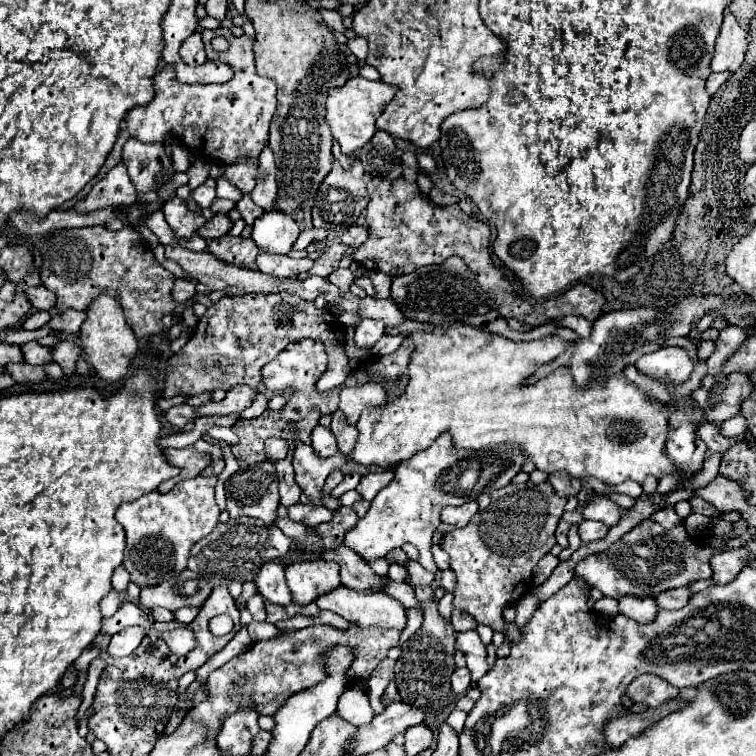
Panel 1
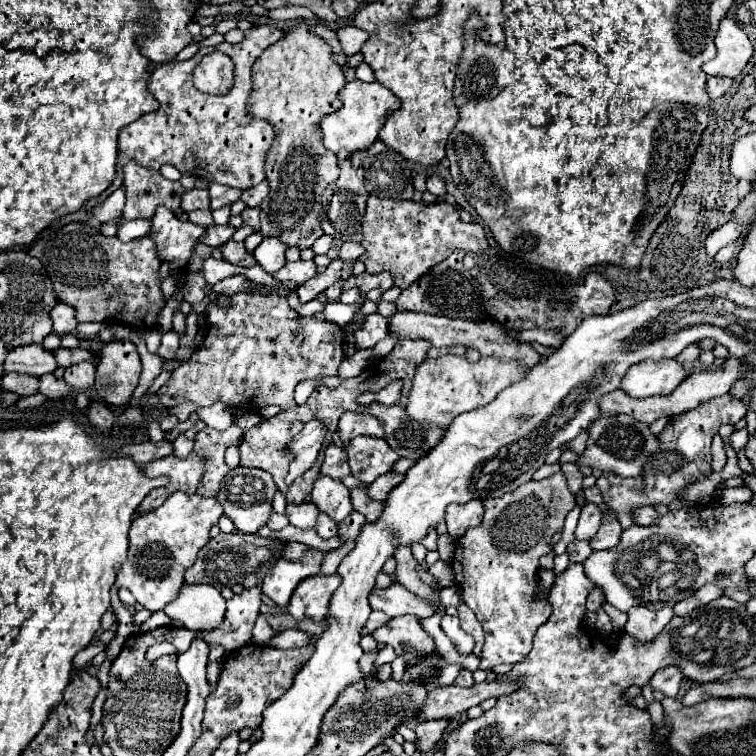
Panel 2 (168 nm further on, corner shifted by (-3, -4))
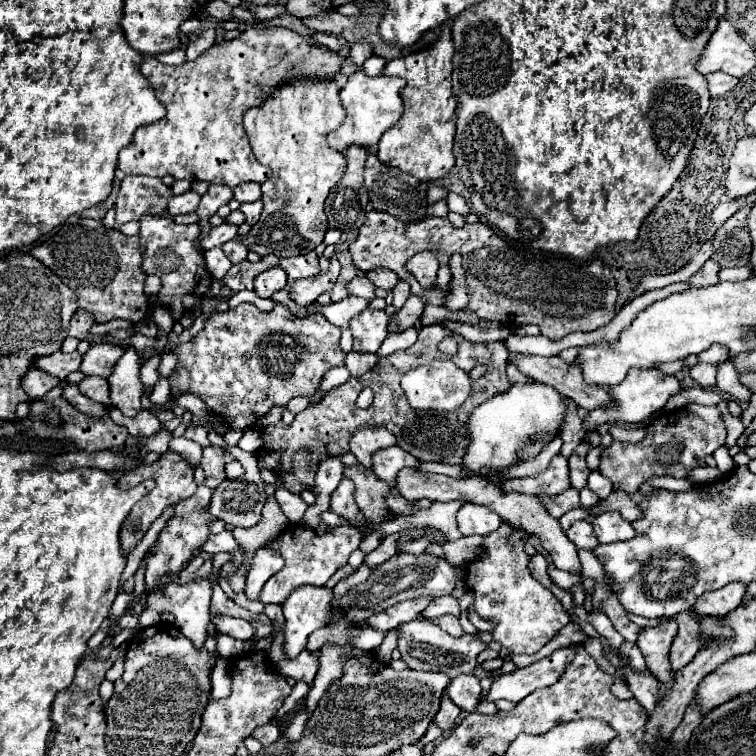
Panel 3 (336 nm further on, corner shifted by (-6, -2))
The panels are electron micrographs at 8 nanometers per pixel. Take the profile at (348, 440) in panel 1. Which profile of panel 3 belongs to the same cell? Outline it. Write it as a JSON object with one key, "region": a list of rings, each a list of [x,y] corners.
{"region":[[[400,446],[384,448],[374,454],[374,474],[384,480],[388,486],[396,484],[396,476],[406,466],[420,466],[420,460],[416,460],[412,454],[404,452]]]}

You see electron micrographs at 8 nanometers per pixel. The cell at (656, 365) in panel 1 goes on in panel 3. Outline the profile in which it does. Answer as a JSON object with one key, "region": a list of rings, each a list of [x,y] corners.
{"region":[[[632,368],[632,372],[628,372],[626,380],[622,384],[616,384],[612,388],[608,388],[610,396],[612,396],[612,406],[608,408],[596,408],[592,412],[588,412],[588,416],[584,418],[582,422],[582,428],[586,432],[594,432],[598,430],[602,424],[608,424],[608,422],[642,422],[646,420],[648,416],[652,416],[654,412],[658,412],[670,396],[678,394],[682,390],[680,382],[676,376],[670,376],[670,374],[664,374],[656,368],[650,368],[650,370],[640,370],[640,368]]]}

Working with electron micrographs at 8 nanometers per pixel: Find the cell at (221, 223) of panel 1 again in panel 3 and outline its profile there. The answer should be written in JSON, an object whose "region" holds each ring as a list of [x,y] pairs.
{"region":[[[224,222],[224,224],[220,224],[220,226],[214,226],[214,228],[210,230],[210,234],[200,240],[200,246],[202,246],[204,250],[210,250],[210,248],[214,248],[214,246],[222,246],[224,242],[228,242],[228,240],[232,240],[232,238],[236,238],[236,236],[238,236],[238,226]]]}

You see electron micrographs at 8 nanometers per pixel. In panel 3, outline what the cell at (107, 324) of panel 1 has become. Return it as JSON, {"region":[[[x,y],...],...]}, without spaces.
{"region":[[[128,348],[122,354],[108,382],[110,382],[110,396],[114,406],[124,416],[134,418],[142,410],[140,400],[144,392],[144,386],[140,382],[140,358],[134,348]]]}

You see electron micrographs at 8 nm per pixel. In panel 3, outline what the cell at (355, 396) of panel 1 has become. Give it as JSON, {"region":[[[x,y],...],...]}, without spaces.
{"region":[[[360,428],[350,440],[350,452],[362,466],[372,468],[372,454],[394,444],[396,436],[392,436],[392,432],[388,432],[386,428]]]}

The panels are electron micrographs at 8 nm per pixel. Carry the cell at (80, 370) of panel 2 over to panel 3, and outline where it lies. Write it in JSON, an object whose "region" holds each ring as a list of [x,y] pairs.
{"region":[[[88,376],[86,380],[82,380],[78,384],[80,392],[84,396],[88,396],[90,400],[106,406],[106,408],[112,408],[112,400],[110,400],[110,386],[108,386],[108,380],[106,378],[100,378],[100,376]]]}

